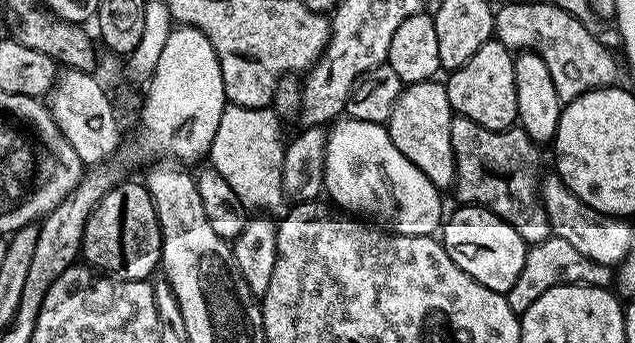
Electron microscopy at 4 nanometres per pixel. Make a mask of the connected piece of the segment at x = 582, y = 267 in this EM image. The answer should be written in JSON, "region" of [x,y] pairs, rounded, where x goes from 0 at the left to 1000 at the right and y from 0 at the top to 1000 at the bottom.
{"region":[[[866,688],[854,706],[841,706],[827,732],[824,784],[817,793],[811,828],[805,828],[800,851],[805,898],[816,921],[827,915],[855,851],[861,851],[876,834],[899,834],[904,828],[920,828],[923,834],[964,837],[969,822],[967,778],[956,770],[943,770],[931,758],[931,746],[918,746],[901,711],[893,711],[893,700]]]}

